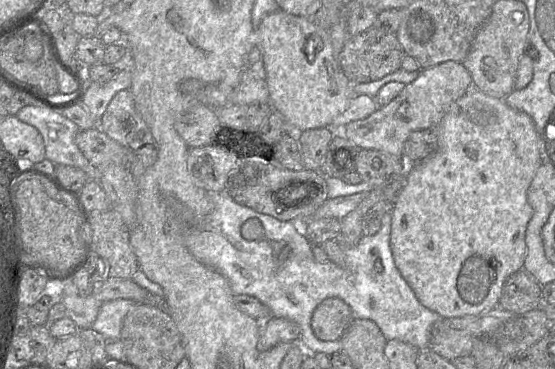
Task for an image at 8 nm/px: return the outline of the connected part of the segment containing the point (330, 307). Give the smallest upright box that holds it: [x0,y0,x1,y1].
[311,298,353,341]

